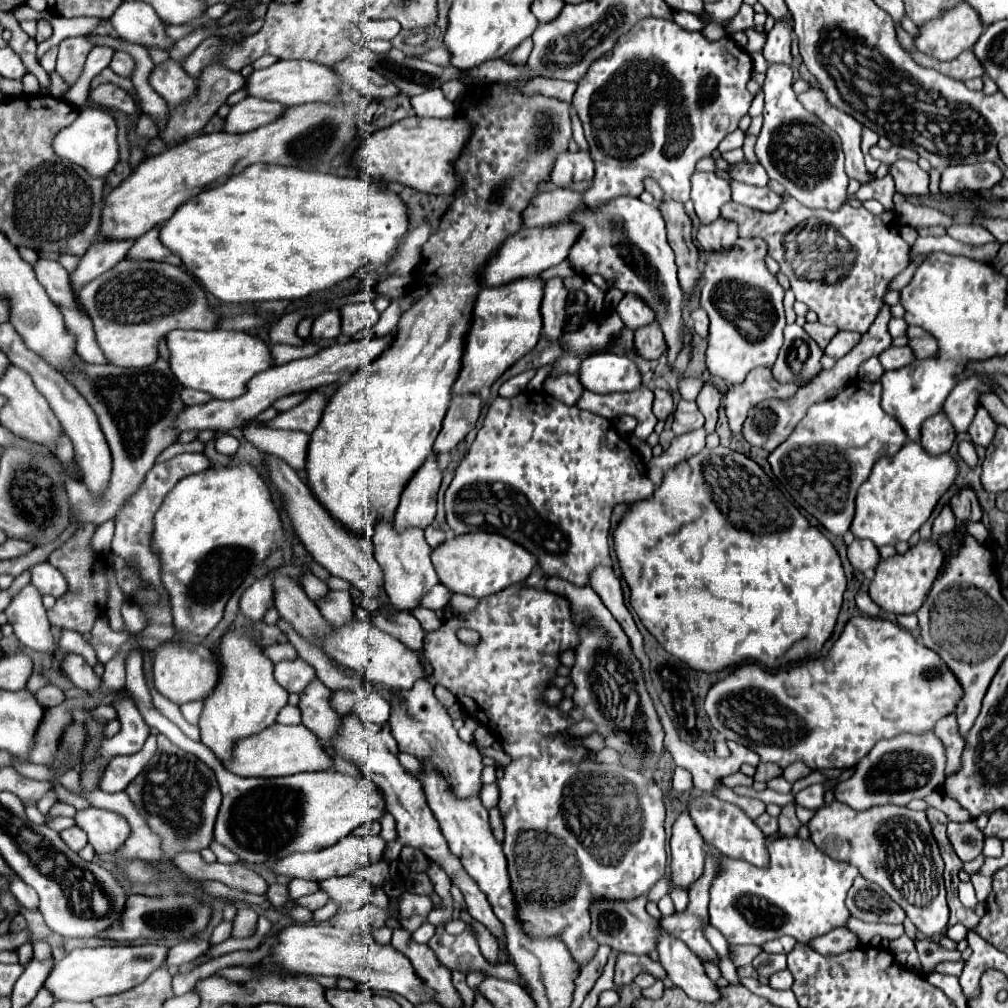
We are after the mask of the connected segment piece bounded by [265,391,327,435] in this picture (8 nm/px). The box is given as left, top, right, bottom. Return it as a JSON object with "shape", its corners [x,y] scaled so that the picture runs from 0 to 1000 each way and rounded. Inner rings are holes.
{"shape":[[[311,388],[311,390],[307,390],[307,394],[299,402],[287,406],[283,410],[277,410],[273,416],[265,418],[263,424],[297,427],[309,432],[318,416],[322,402],[324,402],[324,394],[316,388]]]}

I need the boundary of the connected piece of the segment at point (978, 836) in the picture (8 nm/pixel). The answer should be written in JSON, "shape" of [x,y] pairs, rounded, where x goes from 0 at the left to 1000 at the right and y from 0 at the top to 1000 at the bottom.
{"shape":[[[965,814],[941,816],[939,830],[953,854],[967,852],[975,842],[975,826],[967,820]]]}

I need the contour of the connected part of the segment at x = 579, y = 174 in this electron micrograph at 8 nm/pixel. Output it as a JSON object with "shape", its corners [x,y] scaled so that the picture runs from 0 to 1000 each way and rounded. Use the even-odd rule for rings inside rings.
{"shape":[[[559,150],[553,154],[553,160],[547,170],[547,180],[555,186],[564,186],[566,180],[578,180],[588,178],[590,166],[588,158],[584,156],[584,150]]]}

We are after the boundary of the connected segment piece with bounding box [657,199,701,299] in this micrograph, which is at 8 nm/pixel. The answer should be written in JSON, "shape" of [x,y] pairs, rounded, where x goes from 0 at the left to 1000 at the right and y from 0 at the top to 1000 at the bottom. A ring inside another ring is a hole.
{"shape":[[[660,197],[652,205],[656,213],[660,215],[662,223],[662,235],[664,243],[670,251],[670,261],[674,267],[674,281],[682,297],[688,295],[689,283],[693,279],[693,247],[688,241],[688,229],[686,229],[686,217],[678,207],[678,201],[672,201],[668,197]]]}

